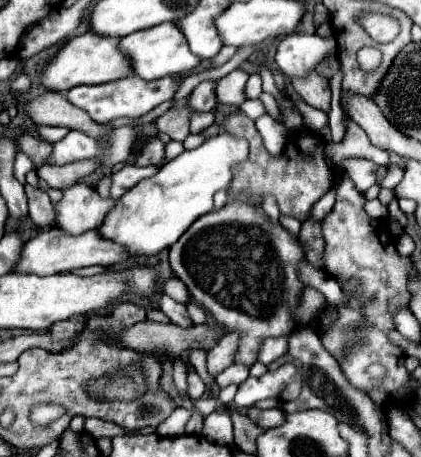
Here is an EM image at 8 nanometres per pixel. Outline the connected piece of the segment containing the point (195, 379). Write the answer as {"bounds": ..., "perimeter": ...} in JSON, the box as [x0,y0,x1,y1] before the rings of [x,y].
{"bounds":[187,371,205,401],"perimeter":[[[191,371],[191,375],[187,375],[187,383],[189,383],[189,397],[193,399],[193,401],[197,401],[199,397],[203,397],[203,393],[205,393],[205,383],[199,379],[199,375],[195,373],[195,371]]]}

